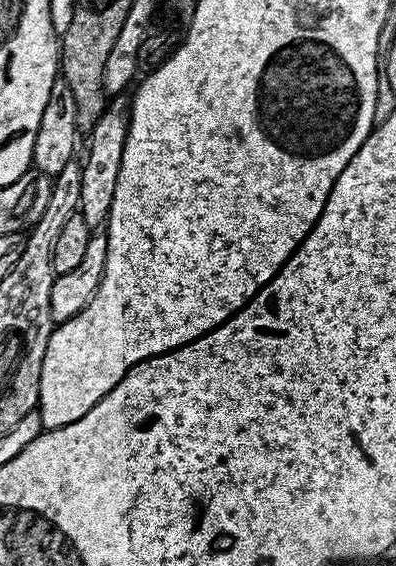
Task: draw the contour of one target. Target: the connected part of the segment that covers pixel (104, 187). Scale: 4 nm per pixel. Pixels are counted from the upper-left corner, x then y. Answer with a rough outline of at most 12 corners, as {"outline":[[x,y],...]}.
{"outline":[[117,94],[87,133],[79,215],[109,219],[129,129]]}

